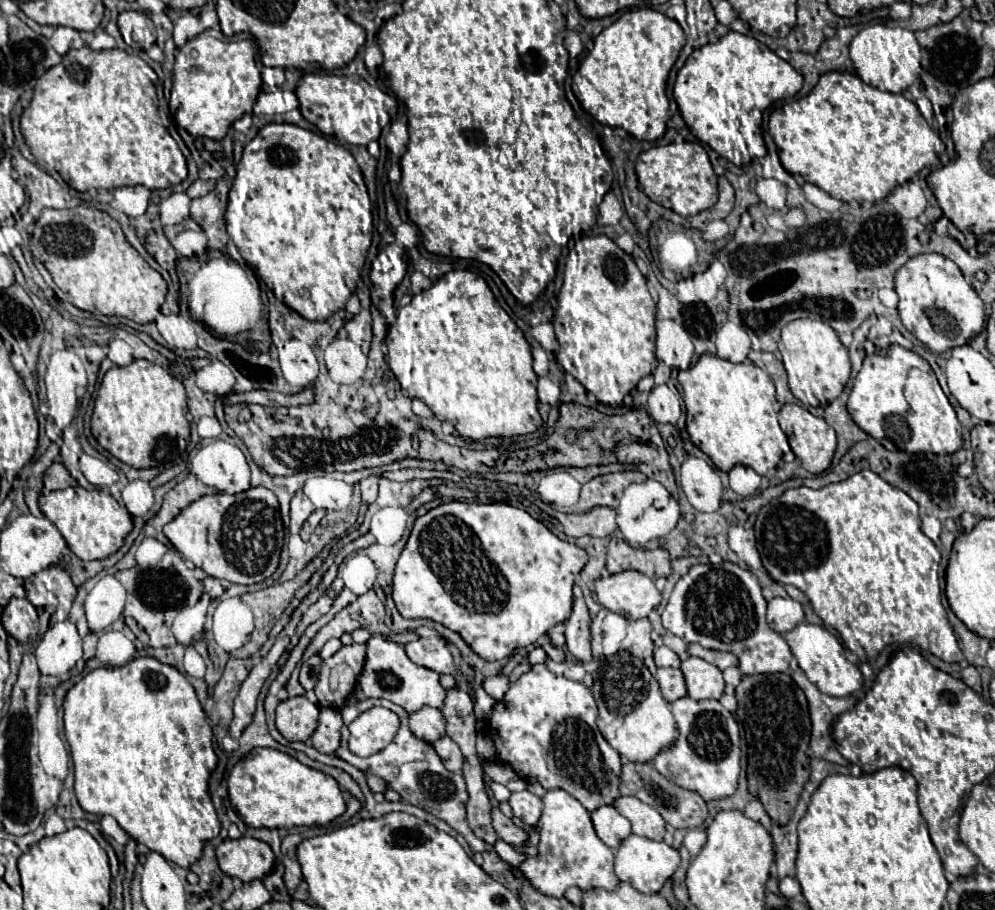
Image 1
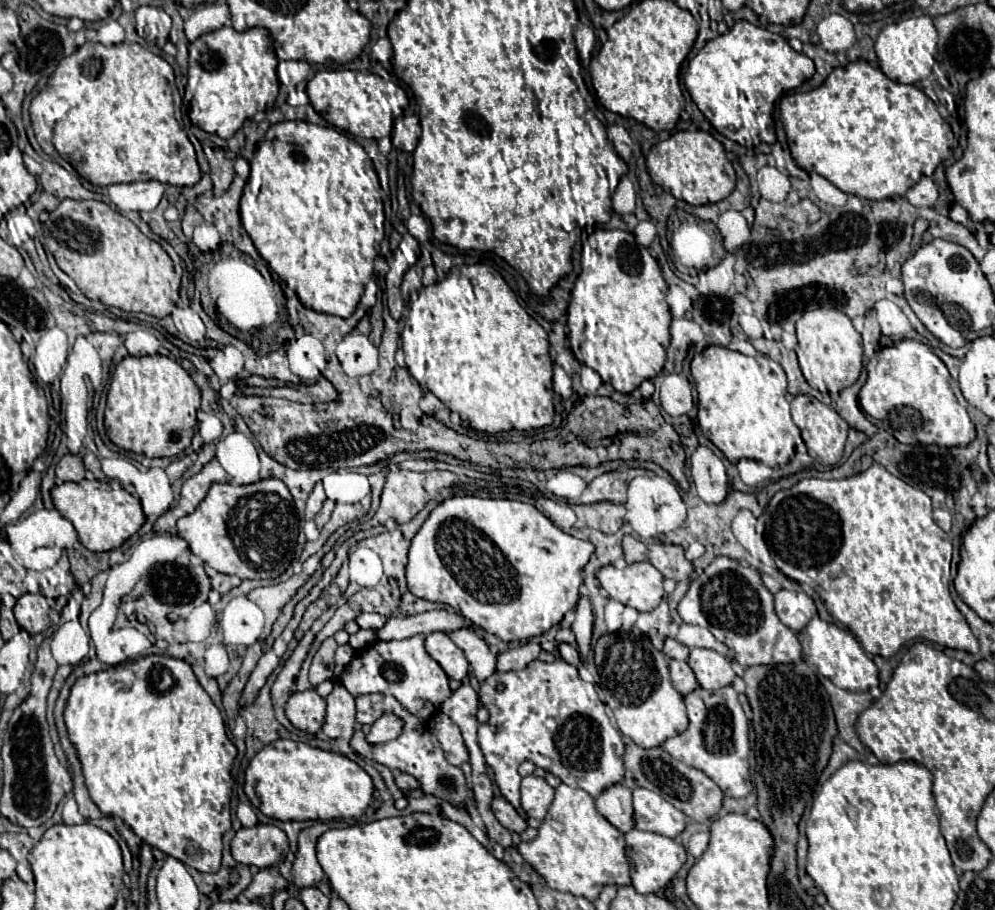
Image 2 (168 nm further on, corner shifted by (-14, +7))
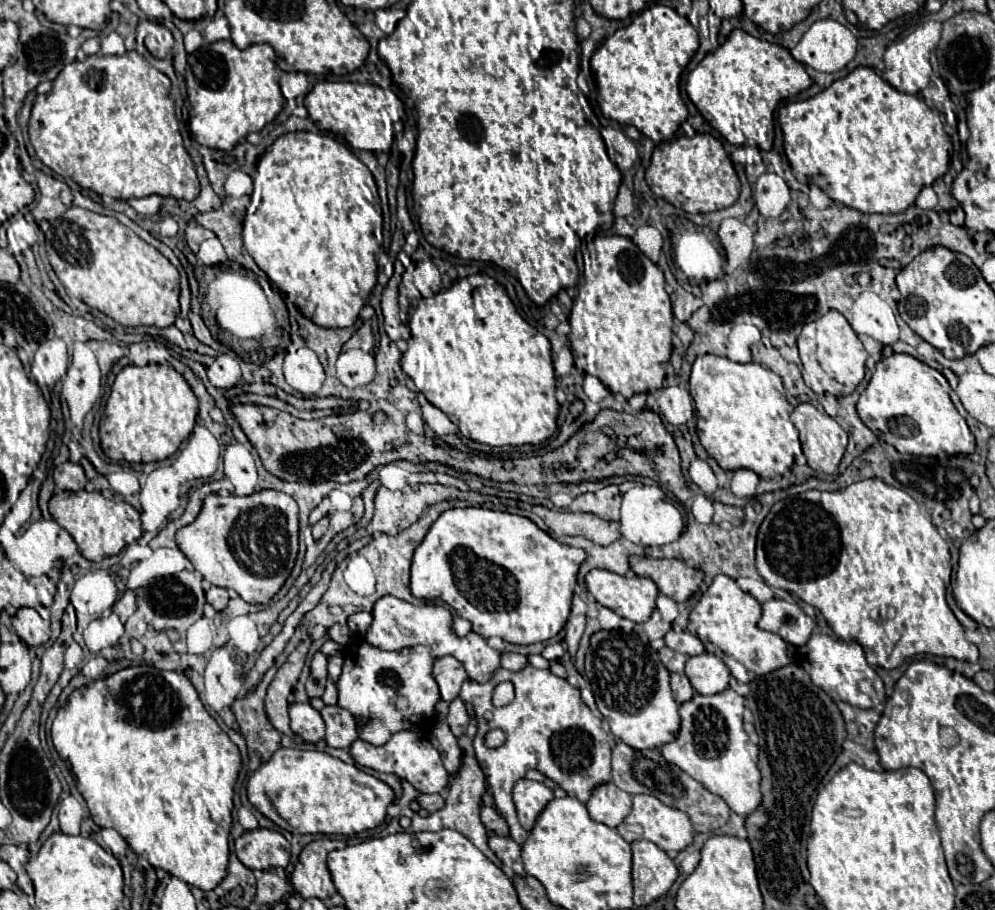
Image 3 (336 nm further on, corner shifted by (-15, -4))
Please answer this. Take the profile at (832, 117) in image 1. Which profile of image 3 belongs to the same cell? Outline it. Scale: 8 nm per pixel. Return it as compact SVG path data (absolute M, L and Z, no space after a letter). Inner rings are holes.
M859 66L817 96L783 104L777 112L777 120L785 138L785 156L795 178L803 184L819 186L831 200L863 214L897 214L907 210L921 188L931 186L949 170L953 146L939 114L919 96L895 90L873 68Z

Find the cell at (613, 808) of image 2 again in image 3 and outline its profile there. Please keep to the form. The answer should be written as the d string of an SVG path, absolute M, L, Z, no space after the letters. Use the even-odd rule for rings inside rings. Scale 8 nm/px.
M609 782L597 786L585 806L595 822L607 824L609 828L617 828L631 812L631 796L619 790L613 782Z

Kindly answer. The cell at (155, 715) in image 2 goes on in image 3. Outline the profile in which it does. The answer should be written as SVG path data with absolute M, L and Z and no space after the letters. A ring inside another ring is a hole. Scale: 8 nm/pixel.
M131 666L125 670L119 670L107 678L95 680L87 686L77 688L67 704L59 708L53 726L51 726L51 738L53 744L59 752L59 756L71 766L71 772L75 774L77 780L77 790L87 802L87 808L91 812L91 818L95 820L97 826L101 828L115 828L133 848L133 852L141 854L143 858L149 860L151 866L163 868L171 876L177 876L179 880L197 886L201 890L213 890L223 876L227 874L227 860L229 860L229 832L231 832L231 810L233 810L233 788L235 780L241 768L241 758L239 758L239 748L229 740L229 736L219 728L215 718L205 710L201 704L197 690L189 682L189 678L181 672L165 672L157 670L153 666Z

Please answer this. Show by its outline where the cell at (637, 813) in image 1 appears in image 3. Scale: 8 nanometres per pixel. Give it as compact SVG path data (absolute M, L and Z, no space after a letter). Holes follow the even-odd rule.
M647 794L633 796L633 810L617 830L627 842L649 840L665 852L671 852L671 850L681 852L693 842L693 826L689 822L687 814L683 814L681 810L675 810L675 808L663 806L663 802L659 802L655 796L647 796Z

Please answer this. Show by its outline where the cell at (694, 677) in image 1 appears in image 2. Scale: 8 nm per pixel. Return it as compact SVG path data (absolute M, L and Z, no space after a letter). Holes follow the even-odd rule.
M692 649L688 657L688 665L692 667L700 687L704 689L726 687L736 677L730 659L712 649Z

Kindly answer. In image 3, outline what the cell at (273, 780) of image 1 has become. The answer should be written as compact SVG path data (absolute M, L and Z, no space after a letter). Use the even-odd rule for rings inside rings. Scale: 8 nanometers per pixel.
M279 748L269 762L259 766L253 772L249 784L257 794L251 794L251 802L261 814L271 818L277 826L293 832L293 834L357 834L369 828L379 826L387 816L387 806L393 802L393 790L381 780L365 774L353 764L345 764L339 758L333 758L325 752L317 750L295 750L295 748Z

